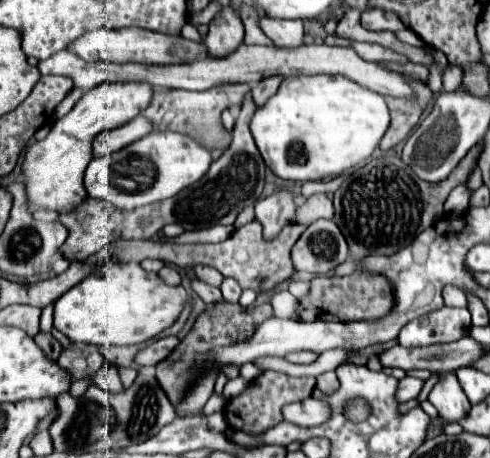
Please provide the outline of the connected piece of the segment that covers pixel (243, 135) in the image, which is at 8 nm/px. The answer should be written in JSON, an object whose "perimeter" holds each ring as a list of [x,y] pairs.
{"perimeter":[[[246,94],[244,106],[232,130],[232,144],[222,152],[222,156],[212,162],[210,170],[196,184],[188,186],[174,198],[142,206],[132,212],[118,212],[108,202],[96,202],[94,198],[86,198],[82,206],[72,210],[70,214],[60,216],[60,222],[68,228],[68,238],[60,248],[60,256],[70,260],[84,262],[92,254],[100,250],[100,246],[108,246],[122,240],[148,240],[156,236],[166,224],[180,224],[184,230],[204,230],[216,224],[234,224],[236,216],[260,200],[264,184],[266,184],[266,164],[256,148],[256,142],[250,132],[250,120],[256,112],[252,96]]]}

